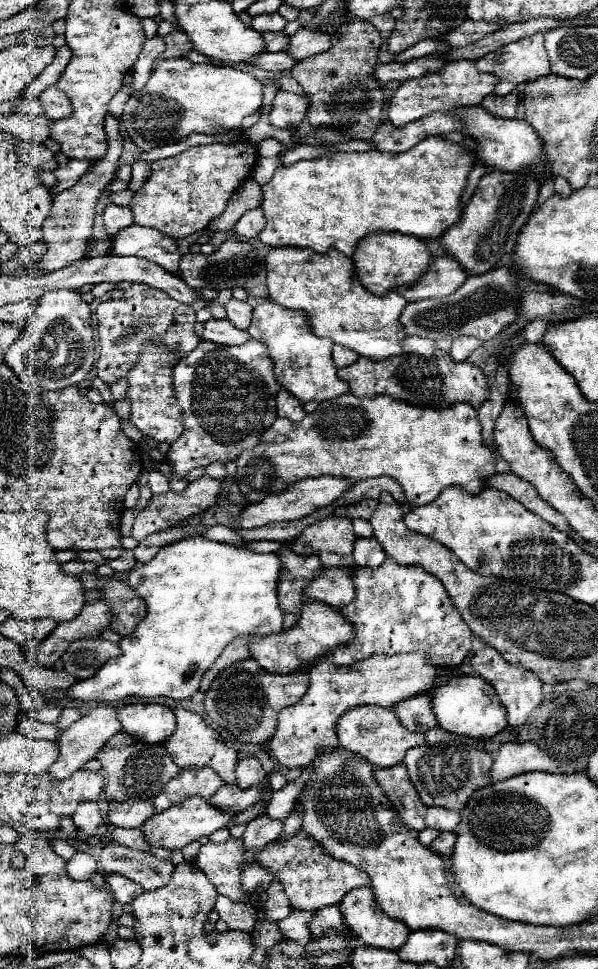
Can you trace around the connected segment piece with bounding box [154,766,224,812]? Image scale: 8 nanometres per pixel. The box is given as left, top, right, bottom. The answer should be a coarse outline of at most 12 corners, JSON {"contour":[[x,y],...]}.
{"contour":[[182,768],[154,798],[156,812],[198,794],[210,798],[222,778],[212,768]]}

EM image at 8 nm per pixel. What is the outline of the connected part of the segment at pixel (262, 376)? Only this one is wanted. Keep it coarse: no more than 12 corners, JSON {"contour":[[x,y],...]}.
{"contour":[[200,340],[174,366],[178,478],[276,420],[266,346]]}

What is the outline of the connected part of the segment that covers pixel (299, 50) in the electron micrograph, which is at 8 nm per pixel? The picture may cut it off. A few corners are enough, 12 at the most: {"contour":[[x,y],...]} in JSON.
{"contour":[[300,28],[286,54],[300,60],[330,48],[332,38],[316,28]]}

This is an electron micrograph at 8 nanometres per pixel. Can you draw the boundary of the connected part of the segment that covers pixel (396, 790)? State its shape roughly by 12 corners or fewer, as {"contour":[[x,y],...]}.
{"contour":[[402,762],[374,778],[402,824],[424,830],[426,804]]}

